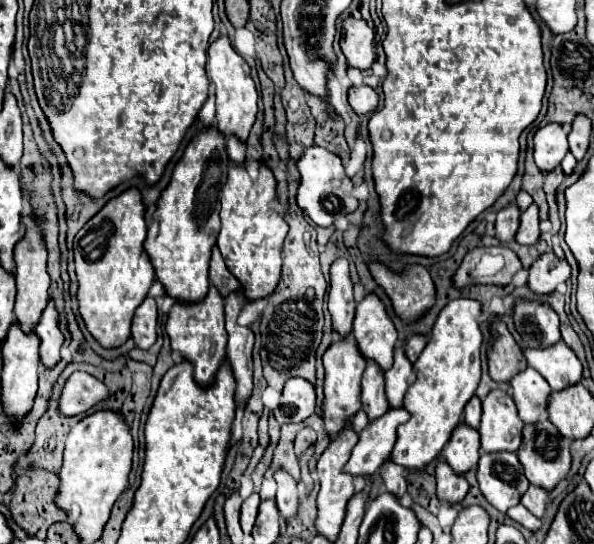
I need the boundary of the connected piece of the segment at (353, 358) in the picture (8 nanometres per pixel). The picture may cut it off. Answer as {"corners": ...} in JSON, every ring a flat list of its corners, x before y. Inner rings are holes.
{"corners":[[337,337,329,349,323,355,323,365,325,365,325,429,329,431,331,437,335,437,347,423,349,419,361,409,361,375,365,371,365,357,359,353,359,347,355,345,355,337]]}

